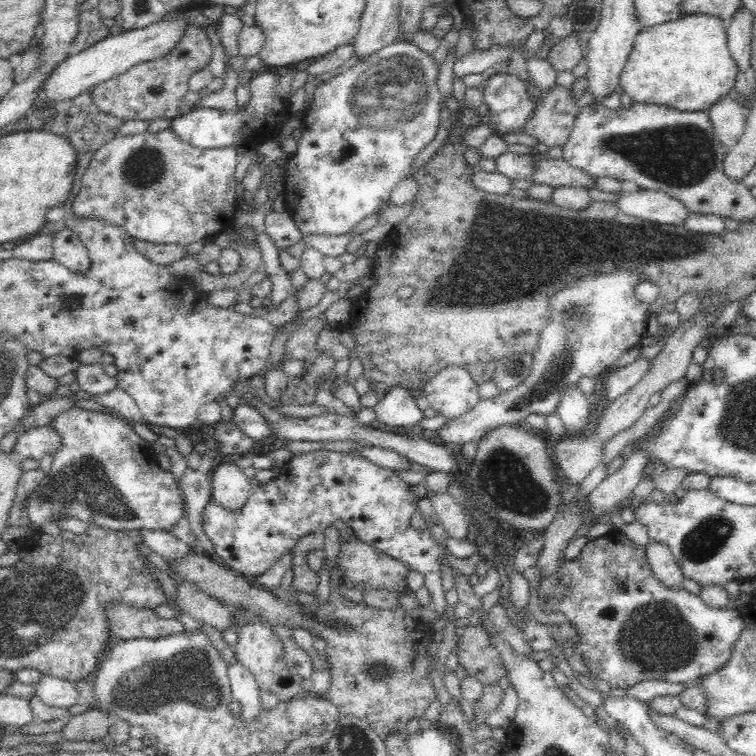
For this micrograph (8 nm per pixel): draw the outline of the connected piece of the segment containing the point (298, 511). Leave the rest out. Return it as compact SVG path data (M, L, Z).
M317 450L294 455L281 467L281 474L274 480L251 487L246 504L236 510L228 510L211 498L202 510L200 525L212 542L215 559L222 566L241 572L243 576L258 576L278 562L282 554L293 550L294 544L302 536L306 536L308 532L323 532L328 524L342 520L352 526L355 537L382 553L401 560L410 569L421 572L425 576L425 587L430 594L433 610L442 616L441 619L446 619L451 616L440 578L441 558L446 551L444 544L434 539L425 529L414 529L410 525L410 516L417 512L418 499L410 491L409 484L398 479L392 469L382 468L364 457L354 457L352 453Z

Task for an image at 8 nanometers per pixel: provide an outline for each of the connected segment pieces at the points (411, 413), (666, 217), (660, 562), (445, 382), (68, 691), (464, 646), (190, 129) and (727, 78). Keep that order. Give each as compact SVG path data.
M392 387L373 408L376 421L386 427L415 426L423 420L423 413L414 403L414 393L404 387Z
M642 189L632 192L617 191L615 193L620 194L617 196L617 200L613 203L611 202L611 204L615 204L620 213L632 218L659 224L684 225L686 218L689 216L689 211L684 207L684 204L658 191Z
M650 540L645 546L647 559L650 563L652 572L662 584L666 584L670 588L678 588L681 586L682 579L685 578L680 570L670 547L663 542Z
M454 365L436 373L422 389L432 410L450 421L464 416L481 401L477 385L466 369Z
M42 675L35 686L35 696L48 706L65 707L66 709L80 701L74 681L62 680Z
M481 624L457 628L460 636L458 663L468 671L468 675L480 683L498 683L502 689L510 686L506 668L499 653L490 645L489 635Z
M257 72L246 82L250 98L245 105L236 106L234 110L194 106L187 114L171 119L172 132L181 142L188 143L200 150L236 149L238 144L247 144L249 148L254 148L256 151L262 142L274 141L280 128L292 115L288 112L288 101L280 97L276 90L279 79L280 76L272 72Z
M681 15L664 24L641 27L636 35L628 60L620 72L619 84L633 102L663 104L688 112L707 111L728 94L733 94L737 77L737 62L727 45L725 22L712 15Z

